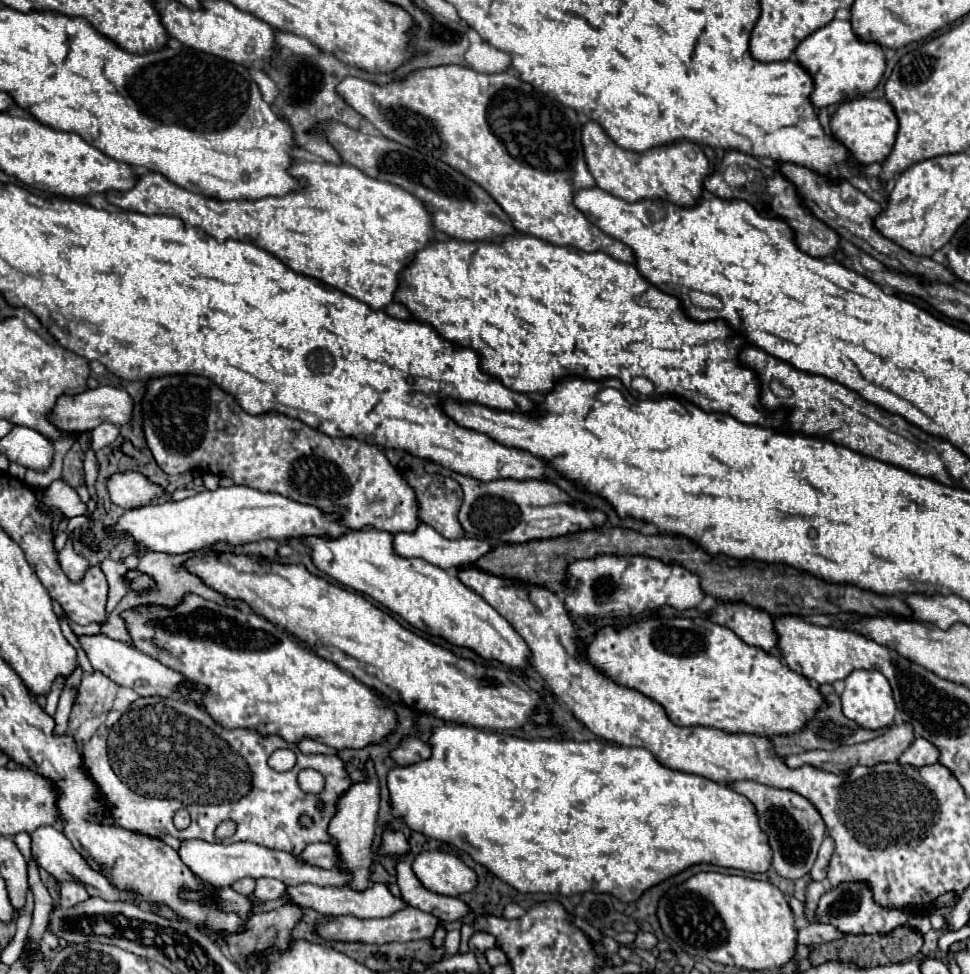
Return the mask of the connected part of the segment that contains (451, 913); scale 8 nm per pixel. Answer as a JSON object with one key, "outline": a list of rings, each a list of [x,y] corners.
{"outline":[[[399,861],[397,865],[397,885],[403,891],[401,897],[405,899],[407,905],[417,907],[425,913],[431,913],[439,917],[443,923],[459,921],[471,913],[471,907],[459,897],[447,897],[447,895],[439,895],[425,889],[421,881],[417,879],[417,875],[413,873],[411,865],[405,861]]]}

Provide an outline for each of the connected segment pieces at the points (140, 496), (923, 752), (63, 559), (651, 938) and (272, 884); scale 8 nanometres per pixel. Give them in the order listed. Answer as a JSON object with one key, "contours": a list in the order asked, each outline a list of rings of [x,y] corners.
{"contours":[[[[135,471],[113,475],[107,481],[107,489],[109,489],[111,501],[125,509],[149,505],[153,499],[163,495],[163,489],[159,485],[149,483],[141,473],[135,473]]],[[[917,737],[913,741],[913,745],[899,757],[899,763],[909,763],[909,765],[915,765],[915,767],[923,767],[923,765],[929,765],[929,763],[935,763],[939,759],[939,749],[925,741],[925,737]]],[[[69,536],[65,549],[59,551],[59,555],[57,555],[57,561],[59,561],[59,565],[61,565],[61,571],[63,571],[71,581],[81,579],[81,577],[85,575],[85,571],[89,569],[87,559],[83,559],[81,555],[75,555],[75,551],[73,551],[74,540],[74,537]]],[[[639,931],[639,933],[637,933],[635,947],[651,951],[651,949],[655,949],[655,945],[657,945],[657,937],[655,937],[653,933],[647,933],[647,931]]],[[[257,879],[257,887],[255,887],[255,895],[261,899],[261,901],[275,901],[279,897],[285,895],[285,889],[287,885],[283,881],[277,881],[277,879]]]]}

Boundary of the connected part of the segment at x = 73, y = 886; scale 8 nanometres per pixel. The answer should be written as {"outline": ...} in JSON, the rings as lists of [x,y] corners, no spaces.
{"outline":[[[59,881],[59,903],[63,907],[71,907],[75,903],[85,901],[89,895],[85,891],[85,887],[81,883],[73,883],[73,881]]]}

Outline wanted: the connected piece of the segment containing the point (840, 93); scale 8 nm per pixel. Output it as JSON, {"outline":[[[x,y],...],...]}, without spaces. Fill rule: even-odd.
{"outline":[[[833,19],[829,25],[805,37],[795,49],[795,61],[813,77],[815,89],[811,93],[811,103],[817,109],[873,91],[885,71],[883,49],[875,43],[861,43],[853,33],[851,23],[839,19]]]}

